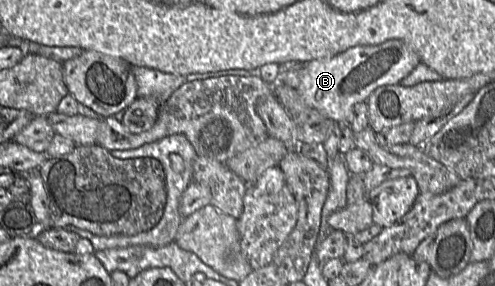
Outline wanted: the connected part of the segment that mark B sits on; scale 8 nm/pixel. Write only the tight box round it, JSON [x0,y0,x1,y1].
[296,40,420,124]

